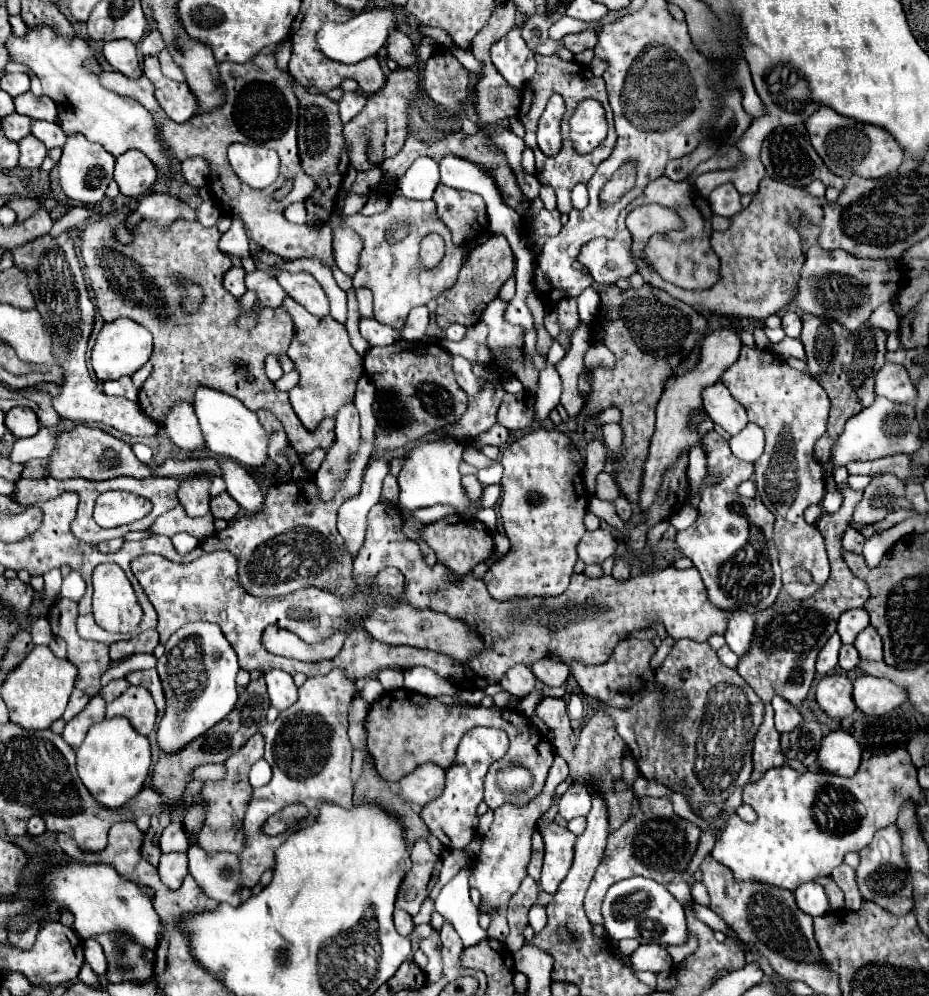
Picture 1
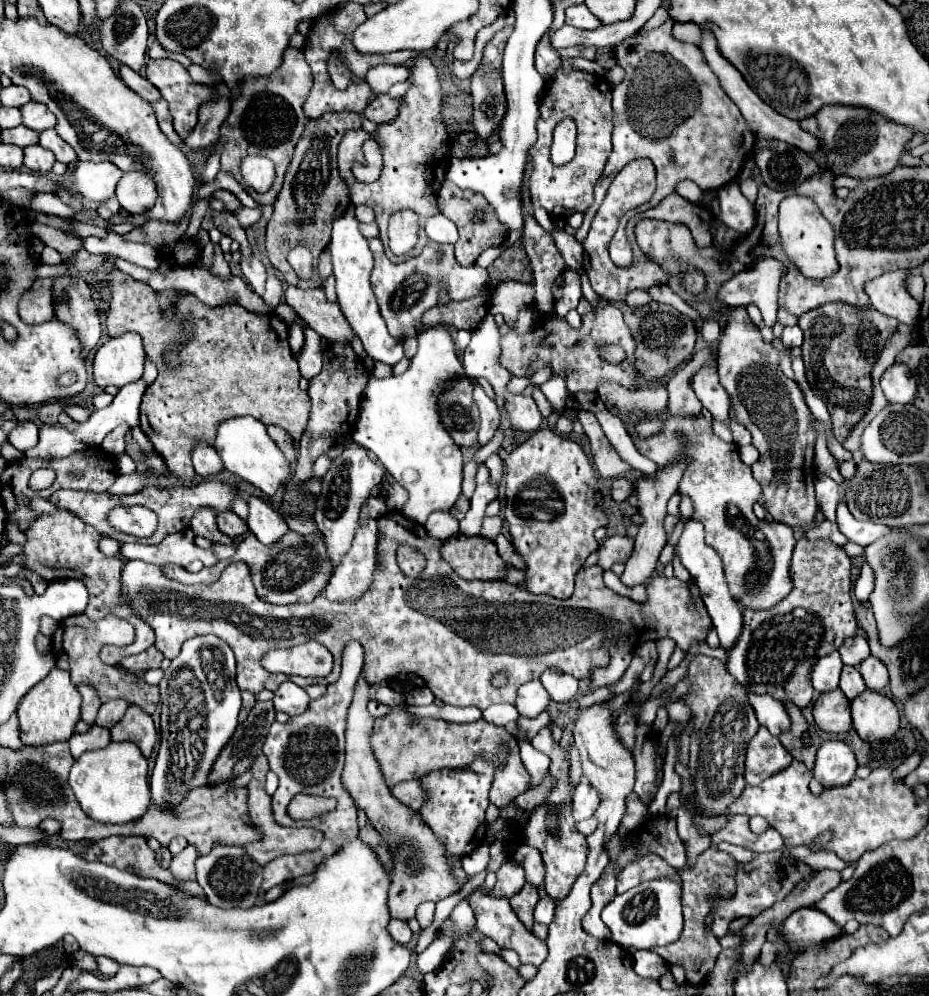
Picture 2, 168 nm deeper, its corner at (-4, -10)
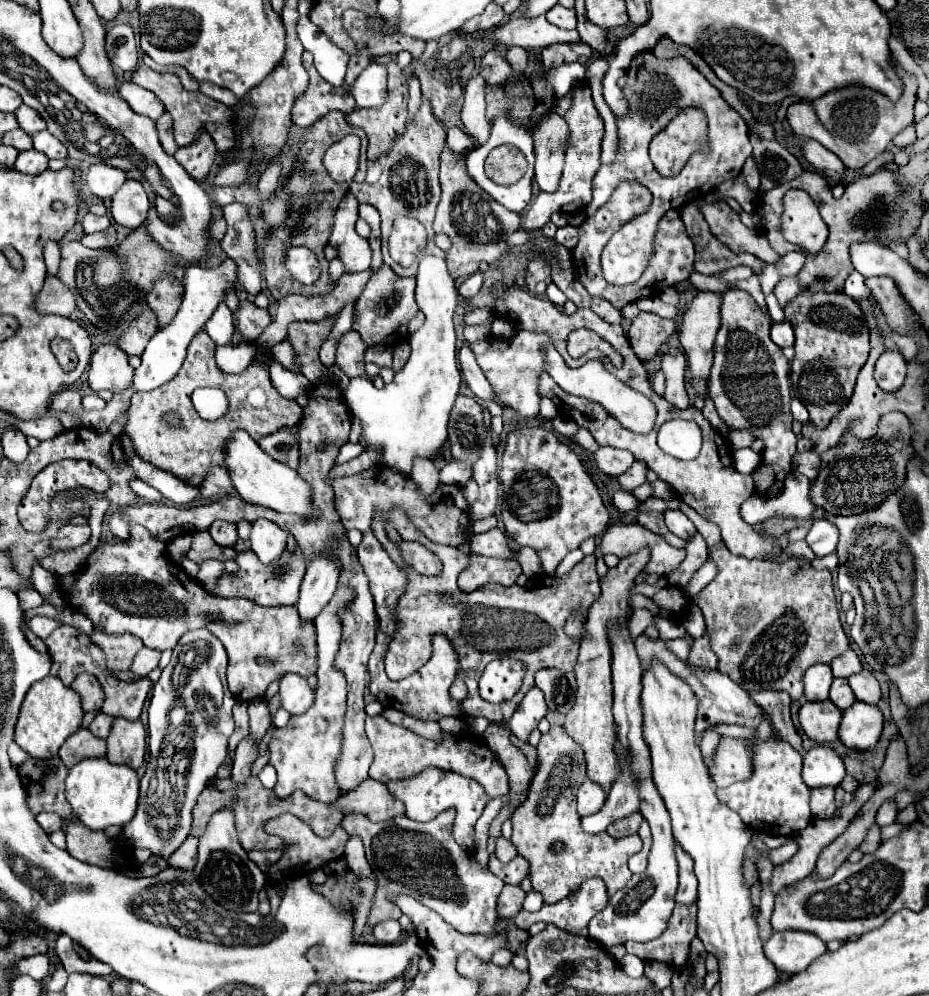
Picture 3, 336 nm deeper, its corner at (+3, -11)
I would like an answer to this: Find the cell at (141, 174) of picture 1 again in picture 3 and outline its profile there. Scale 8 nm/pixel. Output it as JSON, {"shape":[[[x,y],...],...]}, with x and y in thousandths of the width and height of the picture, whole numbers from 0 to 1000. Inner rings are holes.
{"shape":[[[137,181],[124,195],[122,195],[122,205],[119,205],[119,215],[126,225],[137,227],[137,229],[150,229],[160,211],[160,199],[154,191],[152,183]]]}

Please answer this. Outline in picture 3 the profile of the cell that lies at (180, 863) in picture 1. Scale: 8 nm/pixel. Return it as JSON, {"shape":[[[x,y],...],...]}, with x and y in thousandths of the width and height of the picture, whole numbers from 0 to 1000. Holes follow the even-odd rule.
{"shape":[[[203,839],[182,861],[182,869],[191,871],[191,873],[199,873],[206,876],[210,871],[210,863],[212,863],[212,841]]]}

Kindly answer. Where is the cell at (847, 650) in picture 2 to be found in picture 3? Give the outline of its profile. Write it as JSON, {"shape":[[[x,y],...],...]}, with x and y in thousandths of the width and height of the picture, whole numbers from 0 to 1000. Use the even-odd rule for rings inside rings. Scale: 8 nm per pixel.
{"shape":[[[914,651],[912,655],[907,655],[903,661],[899,661],[895,665],[895,673],[897,673],[897,679],[901,681],[914,681],[916,677],[925,675],[929,669],[927,669],[927,663],[925,659],[918,655],[918,651]]]}

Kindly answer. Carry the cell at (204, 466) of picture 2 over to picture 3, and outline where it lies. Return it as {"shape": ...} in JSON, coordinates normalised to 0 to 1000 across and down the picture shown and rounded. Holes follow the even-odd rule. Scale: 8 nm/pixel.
{"shape":[[[229,468],[223,474],[223,478],[221,478],[214,492],[216,492],[216,498],[221,498],[225,502],[240,500],[240,496],[253,496],[253,490],[251,490],[251,486],[247,482],[244,472],[238,470],[238,468]]]}

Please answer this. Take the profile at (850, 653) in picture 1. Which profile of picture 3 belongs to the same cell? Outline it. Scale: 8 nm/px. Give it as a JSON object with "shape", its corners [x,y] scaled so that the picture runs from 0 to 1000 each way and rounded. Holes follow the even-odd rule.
{"shape":[[[899,681],[899,683],[897,683],[892,703],[895,703],[897,707],[901,707],[905,713],[914,711],[914,709],[920,705],[918,693],[912,689],[912,683],[907,683],[907,681]]]}

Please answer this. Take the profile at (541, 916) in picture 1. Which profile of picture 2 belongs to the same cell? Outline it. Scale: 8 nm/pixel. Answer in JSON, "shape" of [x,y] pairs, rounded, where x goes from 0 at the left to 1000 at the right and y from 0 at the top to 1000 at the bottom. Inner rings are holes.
{"shape":[[[592,901],[581,903],[581,905],[577,907],[577,913],[575,913],[575,923],[577,923],[579,927],[592,929],[592,925],[596,923],[596,911],[598,911],[596,903],[592,903]]]}

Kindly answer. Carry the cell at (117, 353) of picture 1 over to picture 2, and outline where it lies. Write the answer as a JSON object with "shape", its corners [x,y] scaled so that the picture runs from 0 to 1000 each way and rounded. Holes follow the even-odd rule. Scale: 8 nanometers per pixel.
{"shape":[[[136,334],[125,340],[116,340],[105,348],[101,358],[101,383],[105,389],[133,389],[138,383],[153,379],[155,350],[146,334]]]}

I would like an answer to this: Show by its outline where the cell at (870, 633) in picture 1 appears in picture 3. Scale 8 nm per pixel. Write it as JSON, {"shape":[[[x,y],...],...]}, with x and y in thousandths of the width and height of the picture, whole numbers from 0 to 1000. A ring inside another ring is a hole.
{"shape":[[[929,671],[925,677],[916,677],[914,689],[920,695],[920,701],[933,707],[944,707],[948,701],[948,691],[942,681],[942,677],[933,671]]]}

